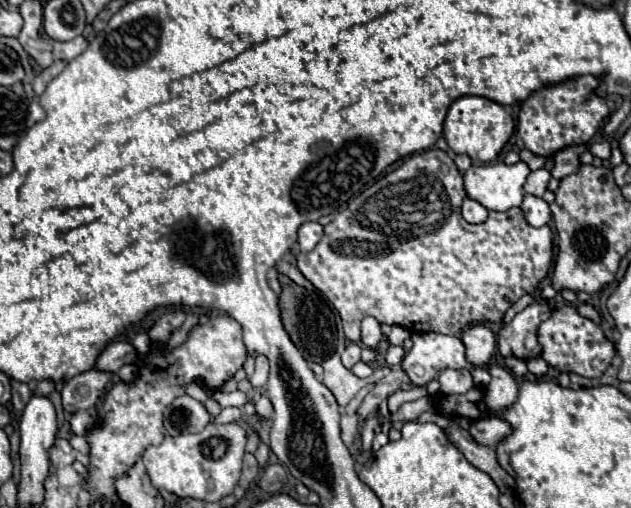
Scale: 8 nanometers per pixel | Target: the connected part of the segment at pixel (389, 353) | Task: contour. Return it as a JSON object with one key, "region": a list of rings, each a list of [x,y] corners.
{"region":[[[388,345],[388,347],[386,347],[386,363],[388,363],[388,367],[400,365],[402,357],[404,357],[402,345]]]}

